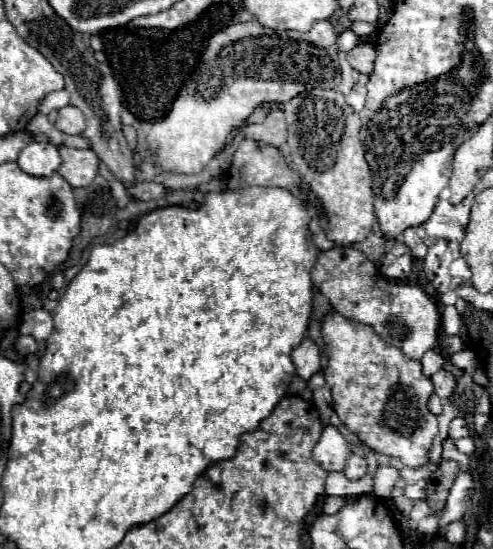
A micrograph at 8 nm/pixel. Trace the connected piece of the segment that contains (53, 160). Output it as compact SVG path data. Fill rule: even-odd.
M31 142L19 152L17 166L31 176L51 176L61 166L61 156L49 142Z

